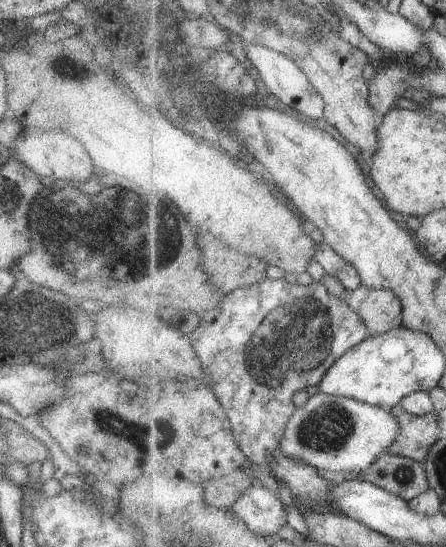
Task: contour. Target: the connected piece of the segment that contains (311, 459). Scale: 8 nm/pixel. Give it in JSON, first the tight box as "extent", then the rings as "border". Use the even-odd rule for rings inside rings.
{"extent":[279,391,403,474],"border":[[[319,391],[310,396],[304,407],[296,408],[286,430],[279,451],[286,457],[296,457],[296,461],[304,461],[332,474],[335,471],[370,469],[400,437],[403,426],[388,408]]]}

